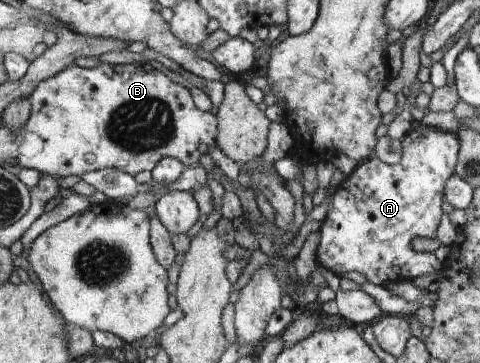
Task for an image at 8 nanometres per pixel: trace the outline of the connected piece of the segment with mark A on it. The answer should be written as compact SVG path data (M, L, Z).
M419 124L416 128L412 128L402 138L402 155L400 156L400 162L386 163L379 159L379 157L373 155L371 158L366 159L361 165L358 165L355 170L349 174L349 177L342 180L342 183L338 186L337 190L331 196L331 202L328 204L328 210L325 218L320 224L320 242L317 248L317 264L321 267L331 270L333 274L342 277L347 272L361 272L368 282L376 285L385 285L385 282L412 282L415 278L423 276L423 274L433 274L433 272L439 272L442 268L442 262L440 262L433 252L417 252L413 249L411 242L413 238L436 238L437 226L441 222L441 203L443 201L444 188L447 180L455 173L455 167L458 161L459 150L459 138L457 133L443 132L443 130L437 130L437 128L431 128Z

